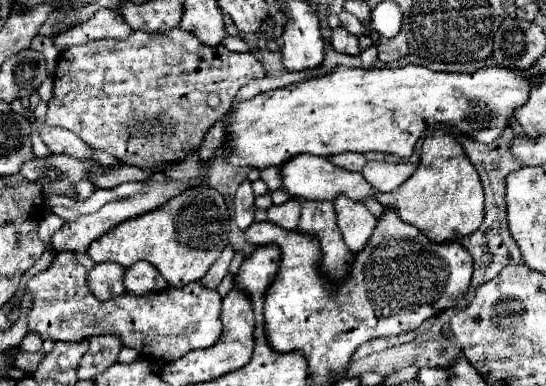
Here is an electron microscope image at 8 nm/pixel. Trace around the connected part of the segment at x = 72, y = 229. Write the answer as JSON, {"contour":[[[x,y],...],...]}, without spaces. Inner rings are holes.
{"contour":[[[172,180],[172,182],[168,182],[168,184],[146,182],[146,192],[134,194],[134,196],[130,196],[130,198],[126,198],[126,200],[108,202],[108,204],[104,204],[98,212],[94,212],[94,214],[82,216],[82,218],[78,218],[78,220],[74,220],[74,222],[66,222],[66,224],[52,236],[52,248],[54,248],[58,254],[60,254],[60,252],[86,252],[88,246],[90,246],[96,238],[100,238],[104,232],[112,230],[114,226],[118,226],[118,224],[124,222],[124,220],[130,220],[130,218],[140,216],[140,214],[144,214],[144,212],[156,210],[158,206],[162,206],[164,202],[168,202],[172,196],[180,194],[184,188],[186,188],[186,184],[176,182],[176,180]]]}

